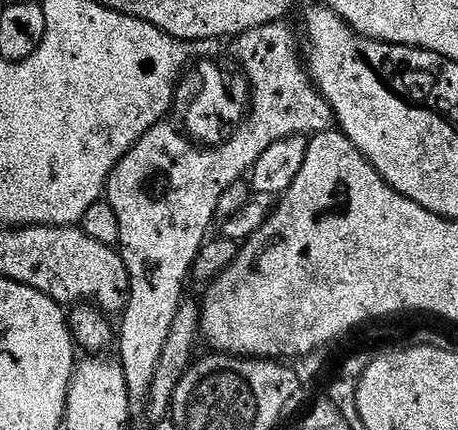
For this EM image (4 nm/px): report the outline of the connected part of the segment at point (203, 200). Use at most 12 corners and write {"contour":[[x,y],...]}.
{"contour":[[287,25],[232,41],[230,140],[169,122],[109,175],[129,301],[119,363],[146,411],[219,198],[267,146],[334,127]]}

